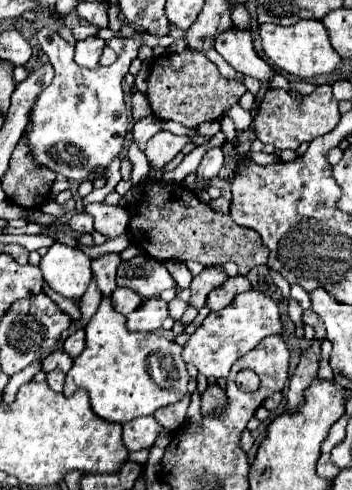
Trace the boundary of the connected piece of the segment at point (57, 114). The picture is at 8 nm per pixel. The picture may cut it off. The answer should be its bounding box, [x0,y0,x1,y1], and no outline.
[28,28,142,182]

